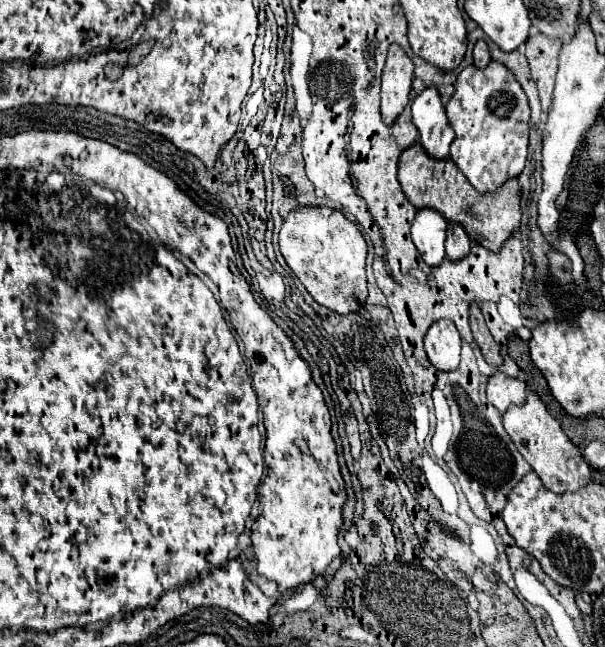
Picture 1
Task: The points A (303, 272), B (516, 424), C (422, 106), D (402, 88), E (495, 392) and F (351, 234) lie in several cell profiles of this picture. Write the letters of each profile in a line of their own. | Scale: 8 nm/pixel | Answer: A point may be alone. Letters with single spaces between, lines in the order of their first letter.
A F
B
C
D
E

